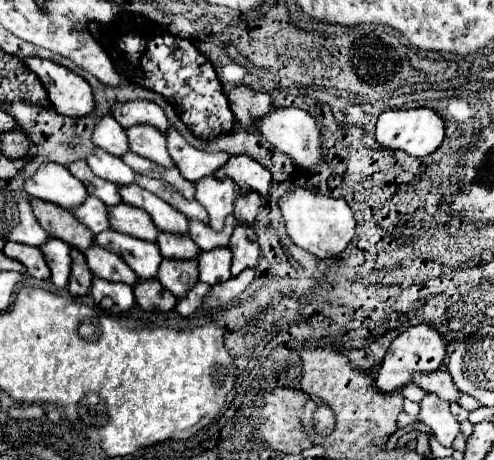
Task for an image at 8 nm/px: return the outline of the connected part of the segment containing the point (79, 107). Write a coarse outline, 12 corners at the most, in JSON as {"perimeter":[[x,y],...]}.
{"perimeter":[[38,57],[24,63],[40,77],[56,113],[94,111],[80,75]]}

